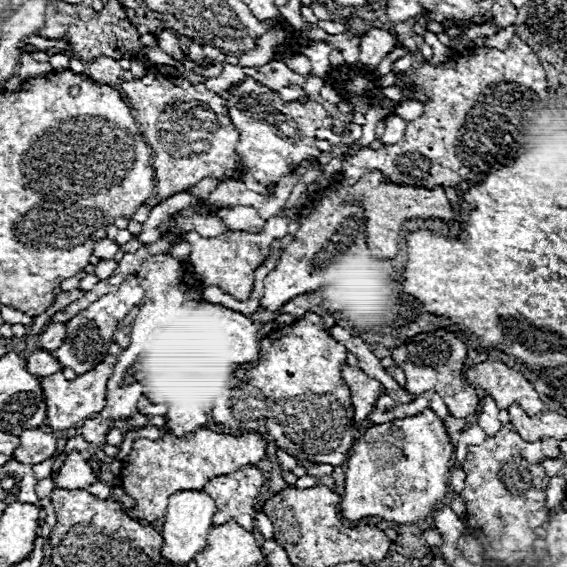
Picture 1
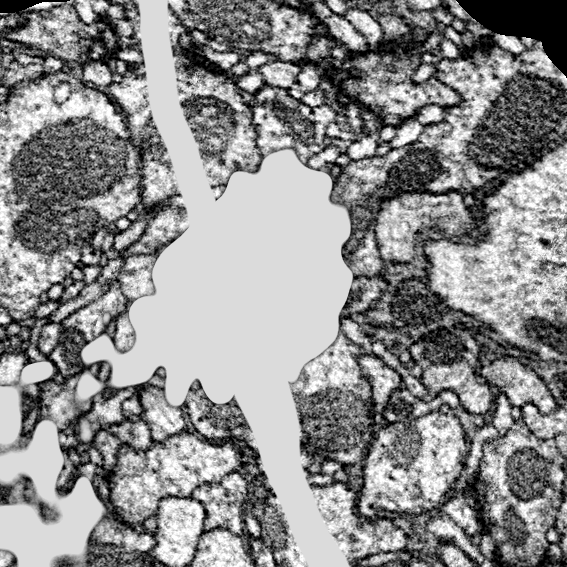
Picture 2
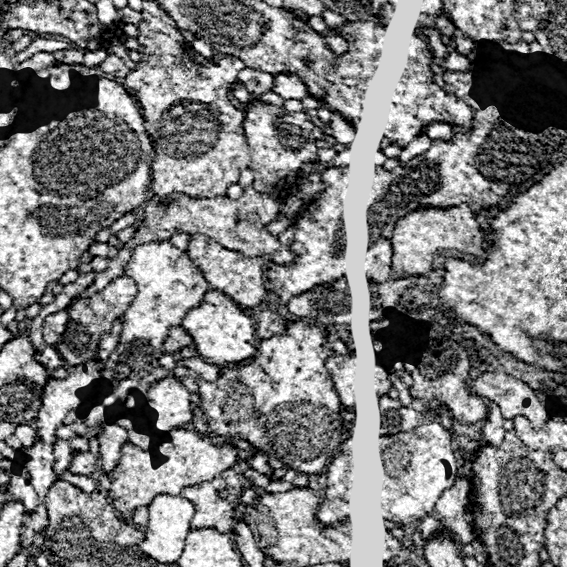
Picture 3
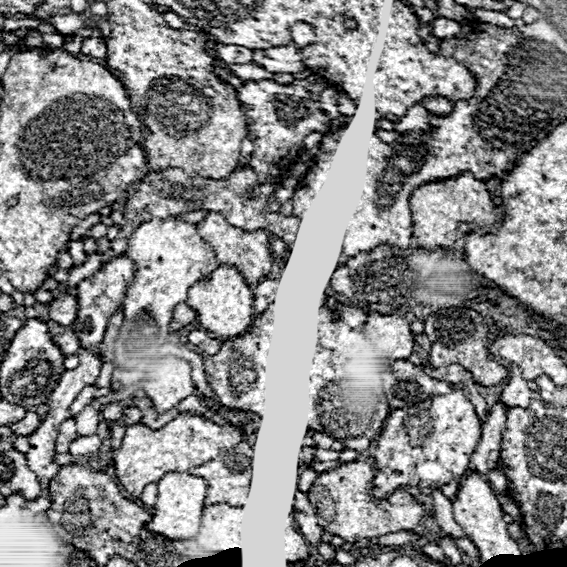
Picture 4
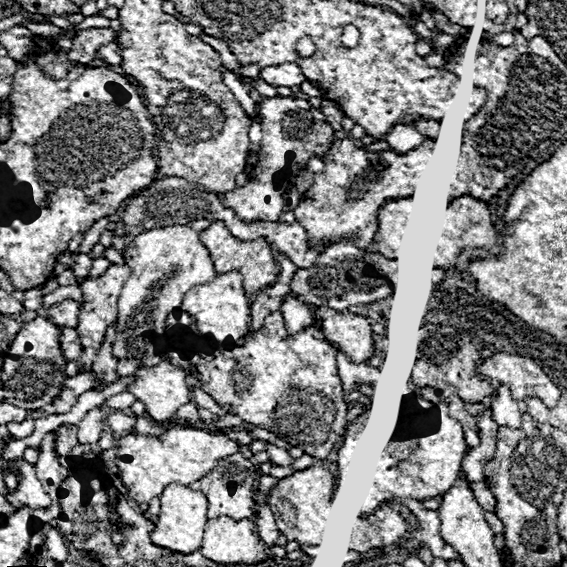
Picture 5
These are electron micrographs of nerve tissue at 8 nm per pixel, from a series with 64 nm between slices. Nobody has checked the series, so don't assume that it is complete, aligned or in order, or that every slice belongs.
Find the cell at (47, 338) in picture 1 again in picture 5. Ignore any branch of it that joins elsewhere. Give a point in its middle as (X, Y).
(66, 314)

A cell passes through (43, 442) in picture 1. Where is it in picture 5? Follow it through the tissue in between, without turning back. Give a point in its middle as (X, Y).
(19, 430)

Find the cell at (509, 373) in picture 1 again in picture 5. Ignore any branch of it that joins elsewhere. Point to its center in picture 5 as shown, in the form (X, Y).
(525, 378)

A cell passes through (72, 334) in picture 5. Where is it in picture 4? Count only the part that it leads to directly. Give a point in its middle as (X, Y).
(65, 337)

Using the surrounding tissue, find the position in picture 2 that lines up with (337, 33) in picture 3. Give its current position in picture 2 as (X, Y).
(357, 27)

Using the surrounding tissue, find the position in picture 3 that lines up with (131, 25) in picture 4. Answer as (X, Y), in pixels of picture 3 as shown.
(158, 49)

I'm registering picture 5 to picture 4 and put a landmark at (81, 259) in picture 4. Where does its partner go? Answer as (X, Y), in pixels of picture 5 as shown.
(84, 263)

